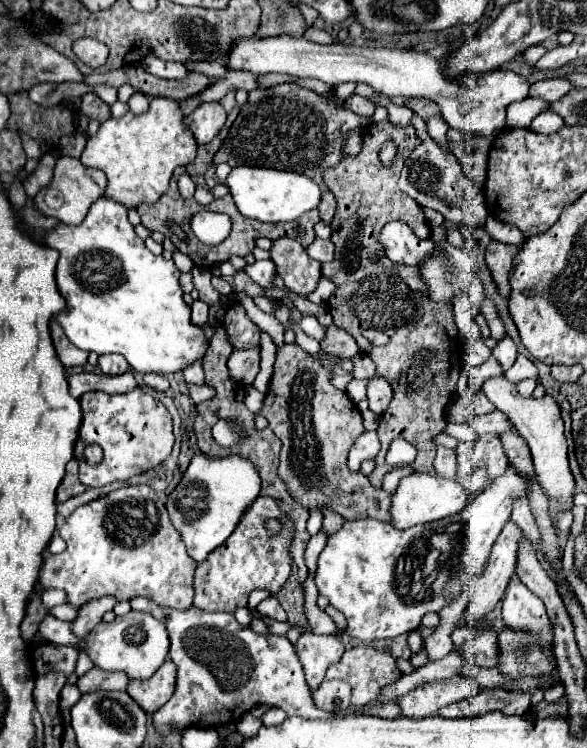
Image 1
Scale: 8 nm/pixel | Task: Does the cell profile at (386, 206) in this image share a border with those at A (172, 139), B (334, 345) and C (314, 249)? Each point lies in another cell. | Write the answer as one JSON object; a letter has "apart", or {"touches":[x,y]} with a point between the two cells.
{"A":"apart","B":{"touches":[351,335]},"C":{"touches":[334,252]}}

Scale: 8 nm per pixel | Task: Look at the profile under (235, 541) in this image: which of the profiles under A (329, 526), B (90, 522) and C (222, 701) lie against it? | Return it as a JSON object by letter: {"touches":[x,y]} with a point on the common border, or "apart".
{"A":"apart","B":{"touches":[193,585]},"C":{"touches":[211,611]}}

